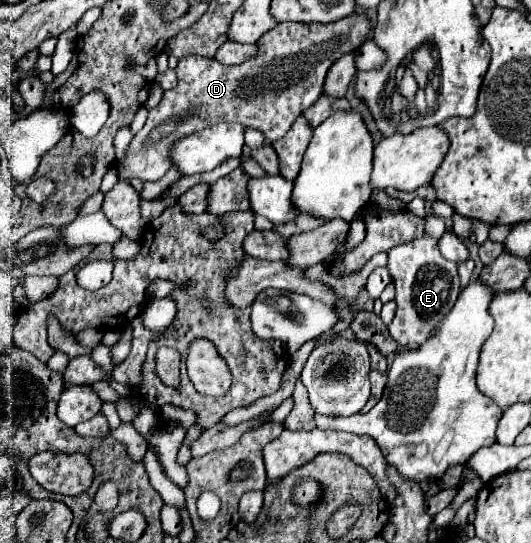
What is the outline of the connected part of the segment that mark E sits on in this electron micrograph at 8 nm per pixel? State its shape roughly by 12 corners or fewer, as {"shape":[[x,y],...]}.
{"shape":[[426,216],[422,238],[388,252],[396,284],[390,336],[420,346],[462,290],[438,250],[446,230]]}

